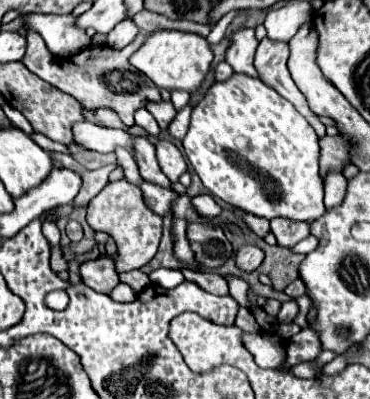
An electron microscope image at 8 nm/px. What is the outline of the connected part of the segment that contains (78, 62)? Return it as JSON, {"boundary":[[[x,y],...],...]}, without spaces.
{"boundary":[[[29,31],[27,33],[27,53],[23,57],[23,63],[29,71],[39,75],[43,81],[55,85],[63,93],[69,93],[87,109],[111,107],[117,111],[117,115],[121,117],[121,121],[125,125],[131,125],[131,117],[133,117],[135,109],[147,105],[149,101],[161,101],[159,89],[151,83],[151,79],[147,79],[147,75],[143,75],[141,71],[135,71],[135,67],[131,67],[131,63],[129,63],[129,57],[141,47],[143,39],[147,39],[147,35],[139,33],[135,37],[135,41],[123,49],[111,49],[107,45],[105,47],[87,47],[81,53],[75,53],[67,59],[53,59],[51,53],[47,51],[43,37],[39,33]]]}

